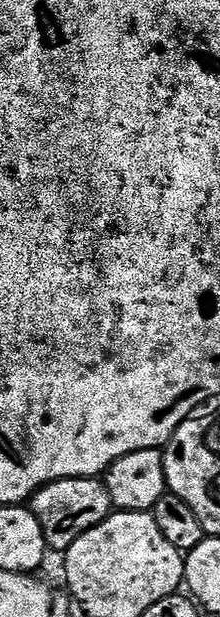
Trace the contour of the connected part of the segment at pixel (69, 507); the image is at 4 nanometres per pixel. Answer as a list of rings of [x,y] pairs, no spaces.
[[[64,477],[52,481],[33,494],[31,508],[35,519],[39,519],[39,527],[43,527],[46,546],[58,551],[69,549],[79,535],[87,535],[91,527],[99,527],[99,523],[103,523],[114,512],[113,500],[104,480],[95,477]]]

